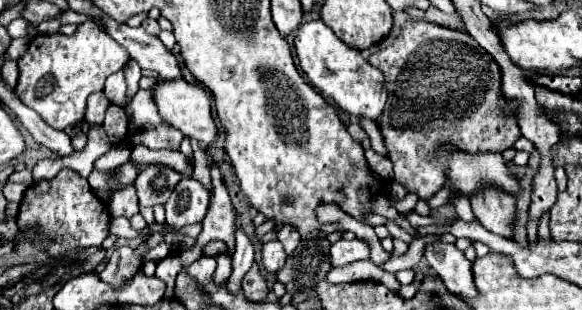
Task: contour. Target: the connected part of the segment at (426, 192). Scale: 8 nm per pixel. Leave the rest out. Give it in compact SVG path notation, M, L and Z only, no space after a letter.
M408 22L402 28L400 38L388 46L386 50L374 52L368 62L384 72L388 102L384 108L384 116L380 118L380 132L384 136L390 160L394 164L394 180L400 182L408 192L416 192L420 198L430 198L444 184L444 168L440 168L440 160L432 156L432 148L452 142L460 144L460 148L468 148L468 152L494 150L504 152L512 148L520 138L520 128L512 112L504 112L500 108L502 98L502 72L500 66L468 32L450 30L430 22Z

